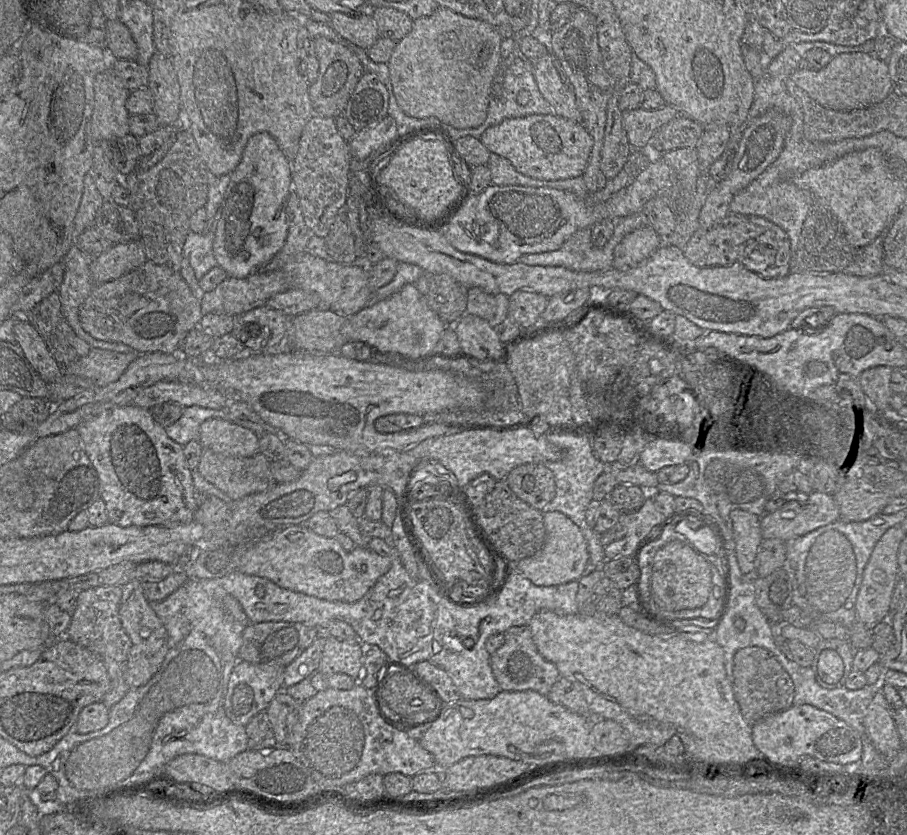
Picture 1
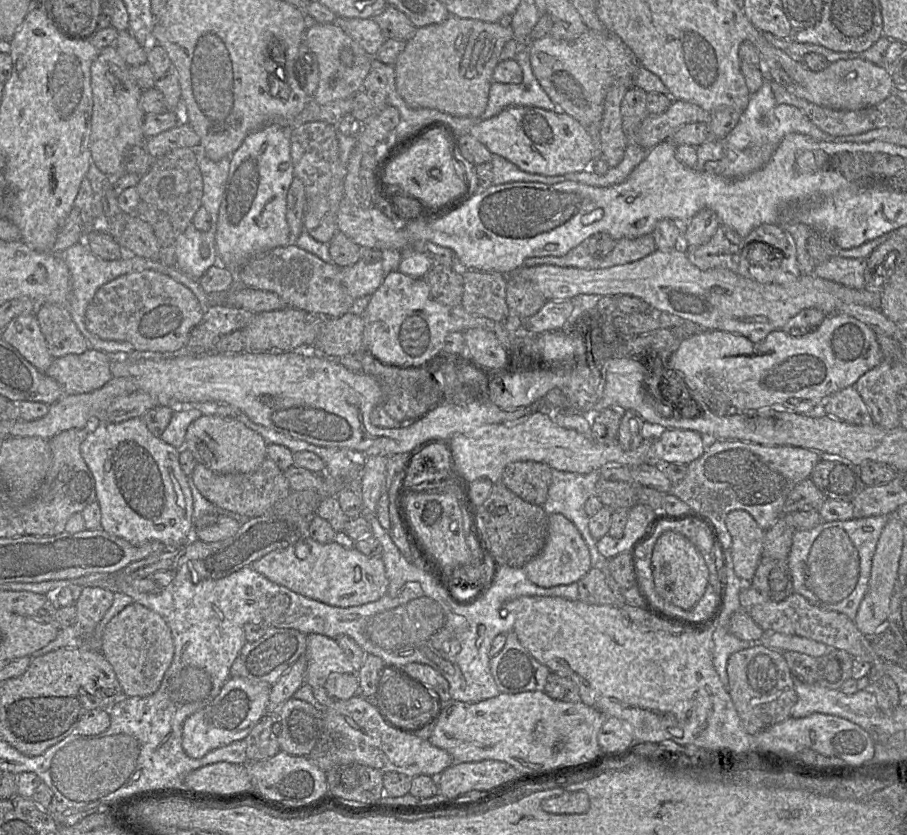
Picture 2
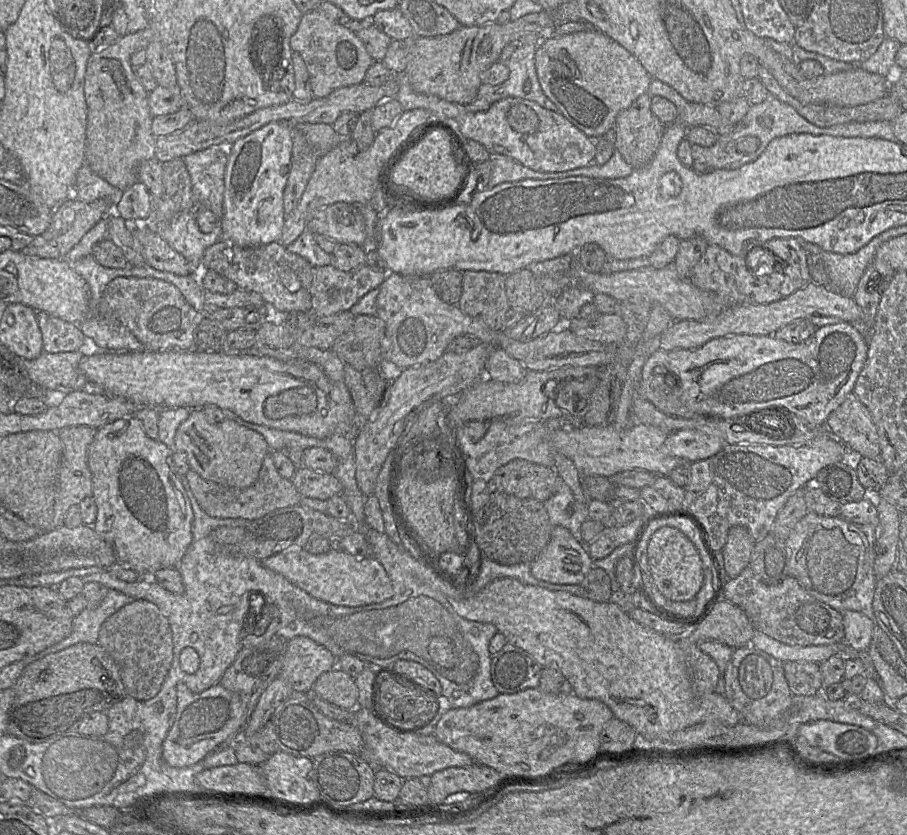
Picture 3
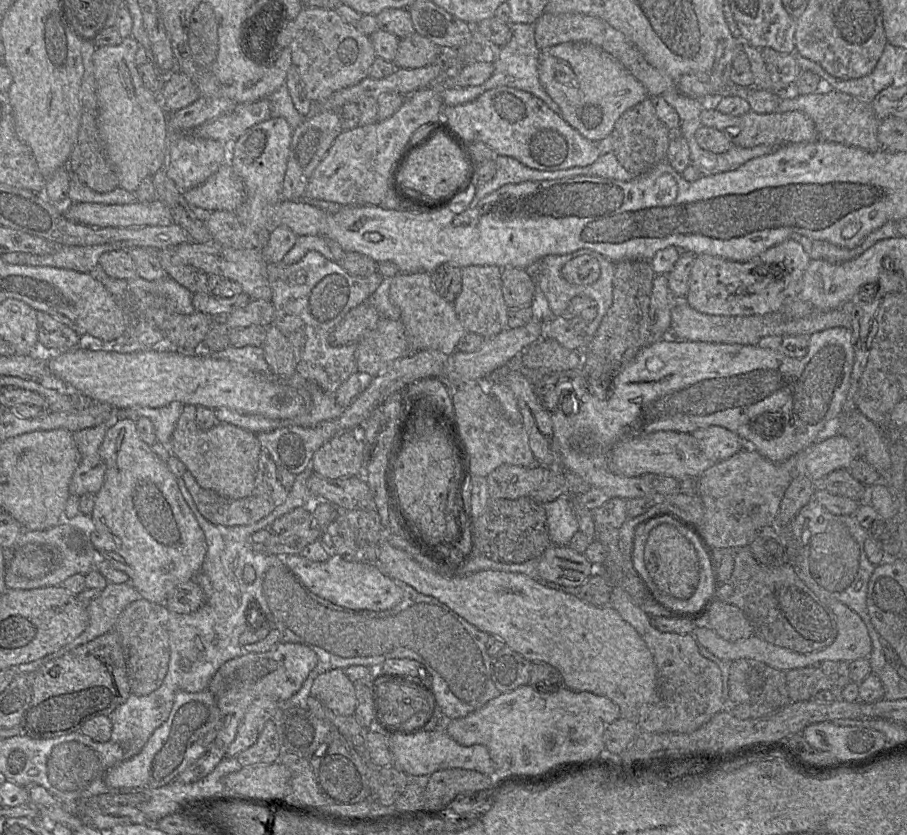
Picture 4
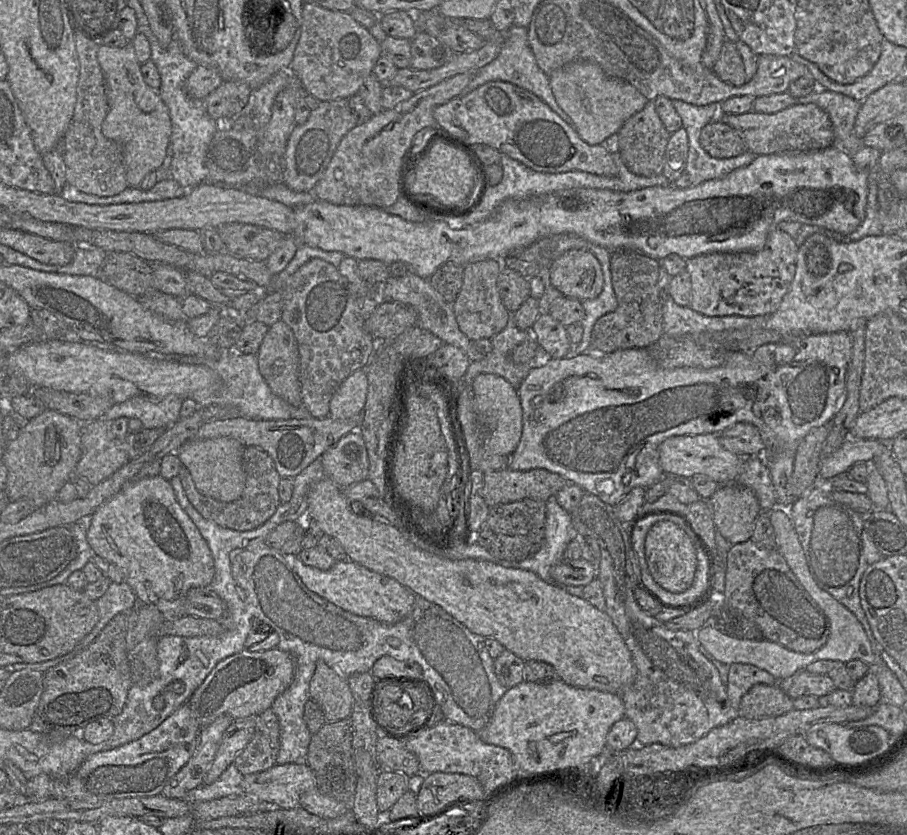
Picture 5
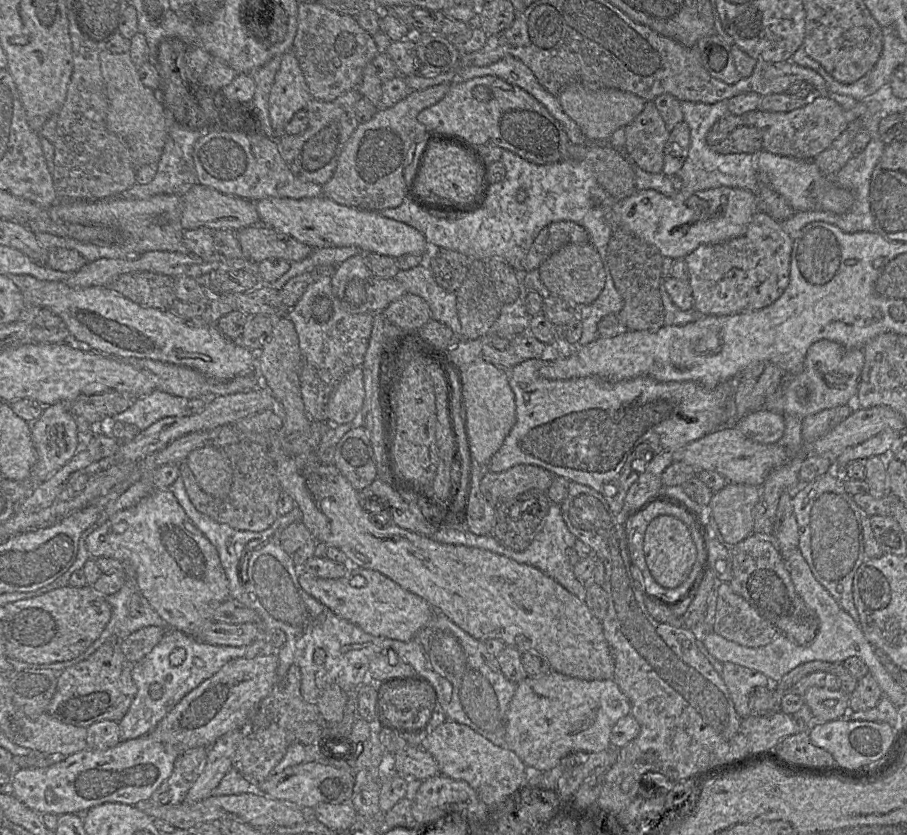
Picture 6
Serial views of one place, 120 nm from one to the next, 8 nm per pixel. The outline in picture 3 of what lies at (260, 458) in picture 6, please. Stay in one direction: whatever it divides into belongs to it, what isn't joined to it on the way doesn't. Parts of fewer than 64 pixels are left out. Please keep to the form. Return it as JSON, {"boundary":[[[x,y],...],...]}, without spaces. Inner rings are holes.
{"boundary":[[[271,452],[263,459],[256,481],[248,488],[234,489],[208,481],[190,470],[185,475],[191,491],[201,509],[210,517],[219,519],[245,519],[253,521],[277,509],[299,505],[301,495],[292,481],[283,478],[277,471]]]}

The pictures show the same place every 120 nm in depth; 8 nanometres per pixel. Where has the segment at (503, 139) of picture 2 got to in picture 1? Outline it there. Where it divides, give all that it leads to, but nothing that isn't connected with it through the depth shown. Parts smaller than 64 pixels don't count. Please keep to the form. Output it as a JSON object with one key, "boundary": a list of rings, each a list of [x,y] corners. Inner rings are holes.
{"boundary":[[[557,115],[509,118],[487,128],[480,141],[491,152],[506,158],[525,176],[563,180],[582,176],[592,151],[593,139],[581,123]]]}

